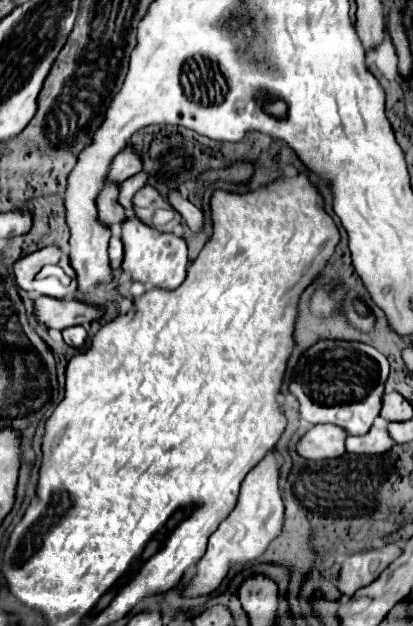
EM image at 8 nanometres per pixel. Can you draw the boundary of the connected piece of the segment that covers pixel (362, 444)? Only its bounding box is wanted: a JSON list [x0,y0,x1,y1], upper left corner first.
[345,420,395,454]

